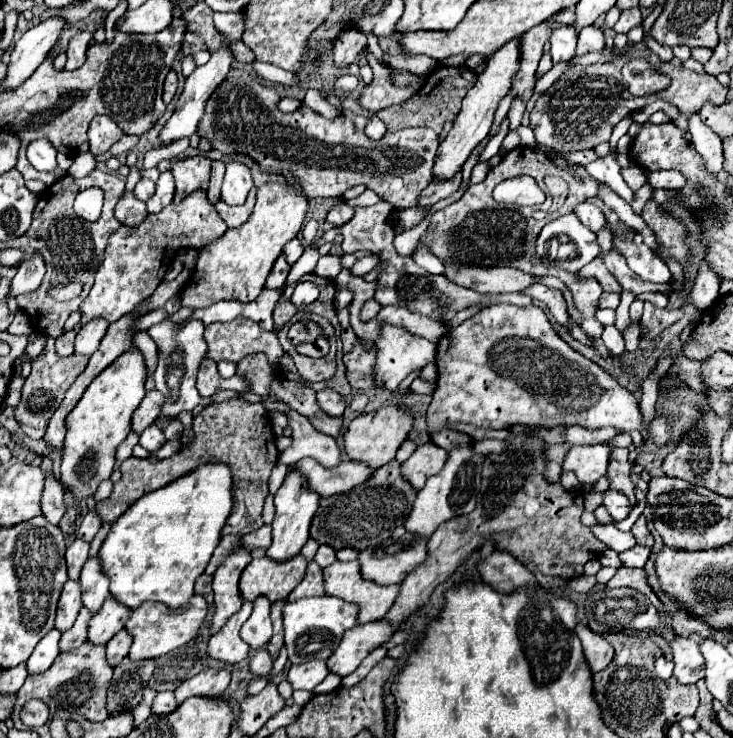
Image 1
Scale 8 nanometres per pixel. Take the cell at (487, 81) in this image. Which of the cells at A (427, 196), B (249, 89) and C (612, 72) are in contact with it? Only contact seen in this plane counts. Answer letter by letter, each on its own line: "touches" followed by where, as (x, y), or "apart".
A: touches (446, 179)
B: touches (434, 160)
C: apart

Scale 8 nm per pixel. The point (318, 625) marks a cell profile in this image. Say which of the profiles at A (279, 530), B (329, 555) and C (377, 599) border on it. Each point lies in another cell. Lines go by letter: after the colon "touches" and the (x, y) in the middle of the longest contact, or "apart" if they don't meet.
A: apart
B: apart
C: touches (348, 602)

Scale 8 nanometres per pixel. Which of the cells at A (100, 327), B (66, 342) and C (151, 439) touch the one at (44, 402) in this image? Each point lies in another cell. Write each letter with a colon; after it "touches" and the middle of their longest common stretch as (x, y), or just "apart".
A: touches (81, 354)
B: touches (57, 353)
C: apart

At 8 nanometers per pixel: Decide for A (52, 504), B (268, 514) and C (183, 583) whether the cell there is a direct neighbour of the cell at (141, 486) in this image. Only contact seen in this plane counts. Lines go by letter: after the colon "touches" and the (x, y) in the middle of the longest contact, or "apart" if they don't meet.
A: apart
B: touches (262, 510)
C: touches (186, 475)

